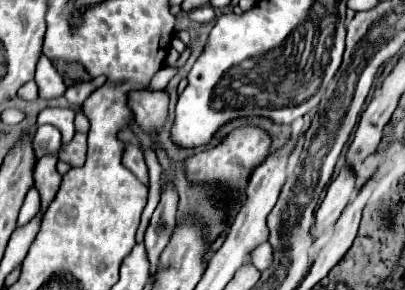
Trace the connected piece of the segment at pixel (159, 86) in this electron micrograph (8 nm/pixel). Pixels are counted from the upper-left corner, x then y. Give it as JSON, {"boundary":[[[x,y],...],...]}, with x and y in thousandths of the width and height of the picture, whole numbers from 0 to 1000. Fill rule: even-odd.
{"boundary":[[[420,228],[400,231],[400,238],[395,238],[395,245],[390,245],[375,269],[375,279],[370,279],[370,300],[365,310],[402,310],[417,279],[437,255],[437,248],[440,238],[430,238]]]}

